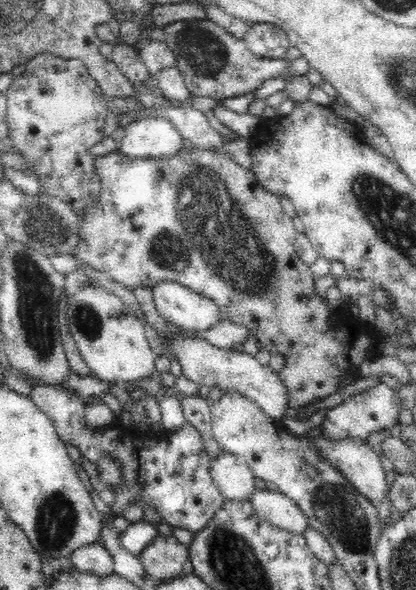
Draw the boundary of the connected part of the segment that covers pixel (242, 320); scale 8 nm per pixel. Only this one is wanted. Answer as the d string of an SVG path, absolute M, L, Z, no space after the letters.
M182 147L180 151L176 151L176 155L160 157L160 159L131 158L116 151L97 157L95 159L95 172L102 177L104 183L101 184L102 191L97 196L96 207L88 208L88 212L86 212L86 219L81 225L81 233L79 234L80 241L73 255L86 262L98 273L106 273L116 283L122 283L132 291L142 287L142 285L154 287L158 283L173 282L188 287L191 291L206 296L208 299L216 300L216 303L222 309L222 315L226 319L250 328L252 335L258 339L262 348L270 352L271 355L282 354L284 356L286 363L277 374L285 385L286 398L289 400L288 407L305 407L335 393L338 390L337 385L343 373L348 373L357 366L356 362L361 359L365 360L370 356L373 348L370 342L366 342L358 350L355 350L354 347L348 346L348 343L352 341L352 333L338 333L337 330L332 330L332 326L330 326L332 307L327 304L325 299L322 300L316 294L315 278L311 266L303 262L294 249L295 240L300 230L297 221L288 217L282 210L280 196L262 187L256 181L252 171L246 170L229 157L229 154L220 149L206 151L205 149L197 149L197 147L190 151Z

